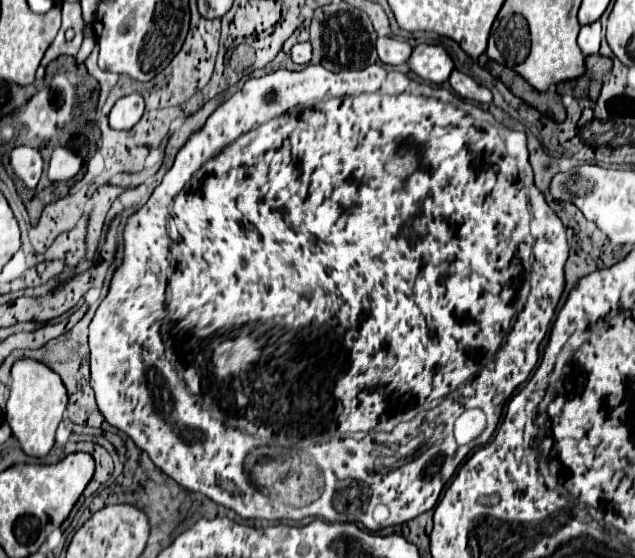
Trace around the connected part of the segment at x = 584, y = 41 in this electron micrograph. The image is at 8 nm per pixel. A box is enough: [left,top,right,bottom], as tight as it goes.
[577,22,601,56]

